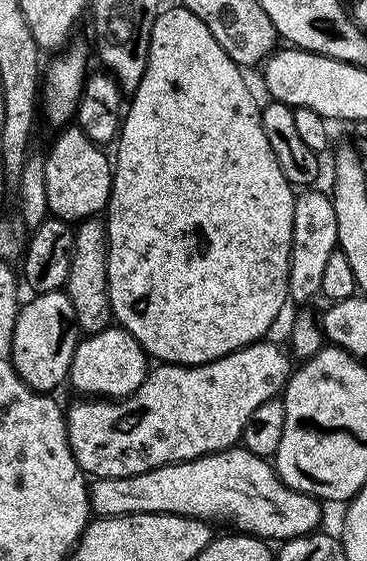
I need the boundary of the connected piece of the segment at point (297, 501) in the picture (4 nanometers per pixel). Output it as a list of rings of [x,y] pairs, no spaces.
[[[242,447],[207,453],[175,465],[162,465],[132,477],[97,477],[90,482],[89,492],[92,510],[99,517],[172,513],[208,523],[235,521],[236,530],[275,543],[316,532],[323,517],[319,510],[320,502],[316,498],[289,488],[279,479],[274,464],[268,458],[253,455]]]

